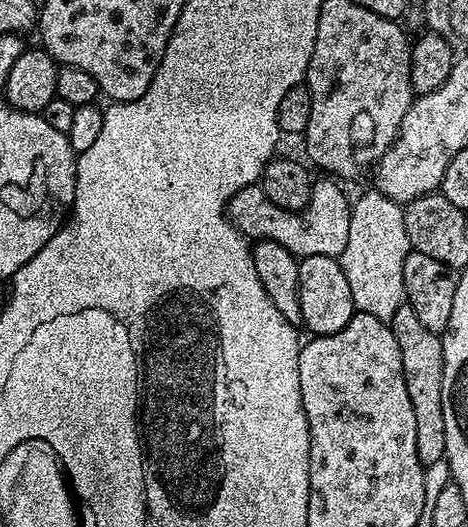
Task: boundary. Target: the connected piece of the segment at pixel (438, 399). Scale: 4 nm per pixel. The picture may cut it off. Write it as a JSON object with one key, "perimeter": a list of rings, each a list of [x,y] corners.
{"perimeter":[[[405,302],[398,310],[394,310],[390,321],[394,338],[398,338],[398,346],[402,354],[402,370],[406,378],[406,394],[410,394],[410,406],[414,406],[414,430],[416,445],[421,464],[427,466],[444,459],[446,450],[446,418],[442,418],[442,366],[444,365],[444,342],[434,330],[428,329],[418,319],[418,314]]]}

